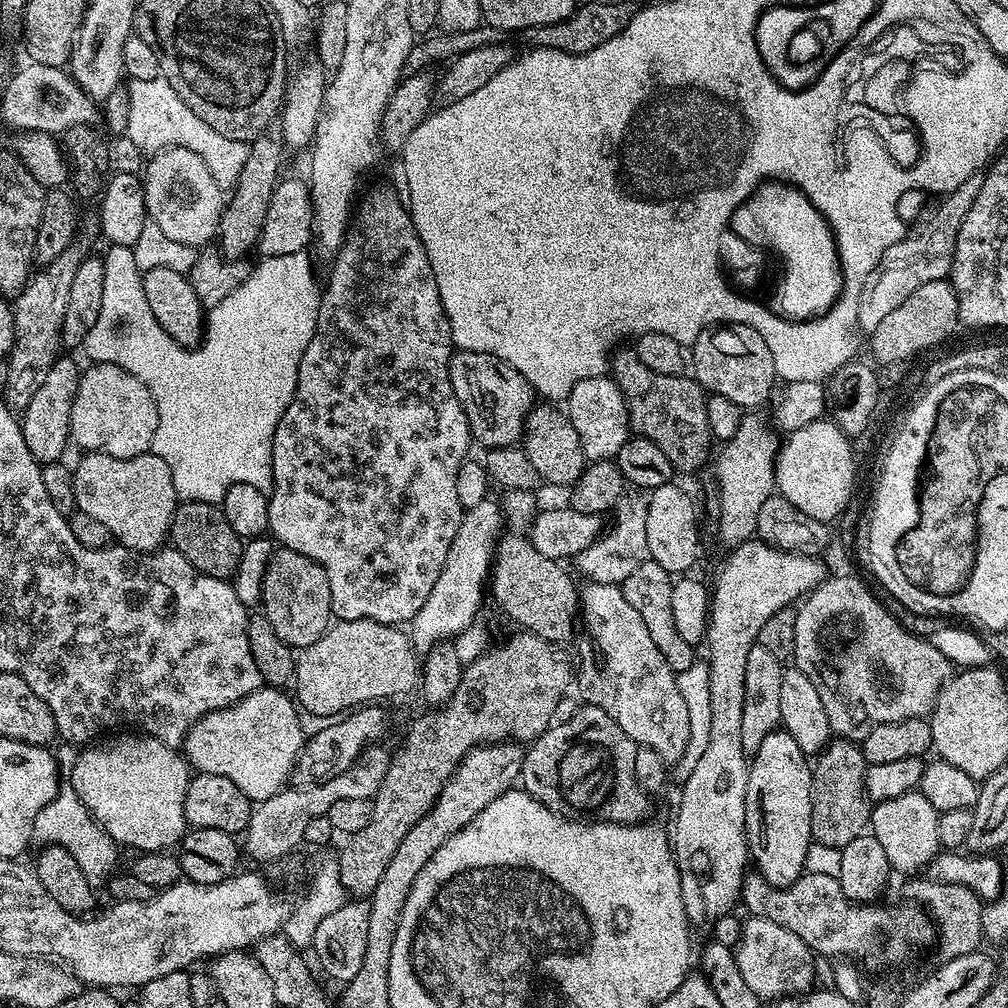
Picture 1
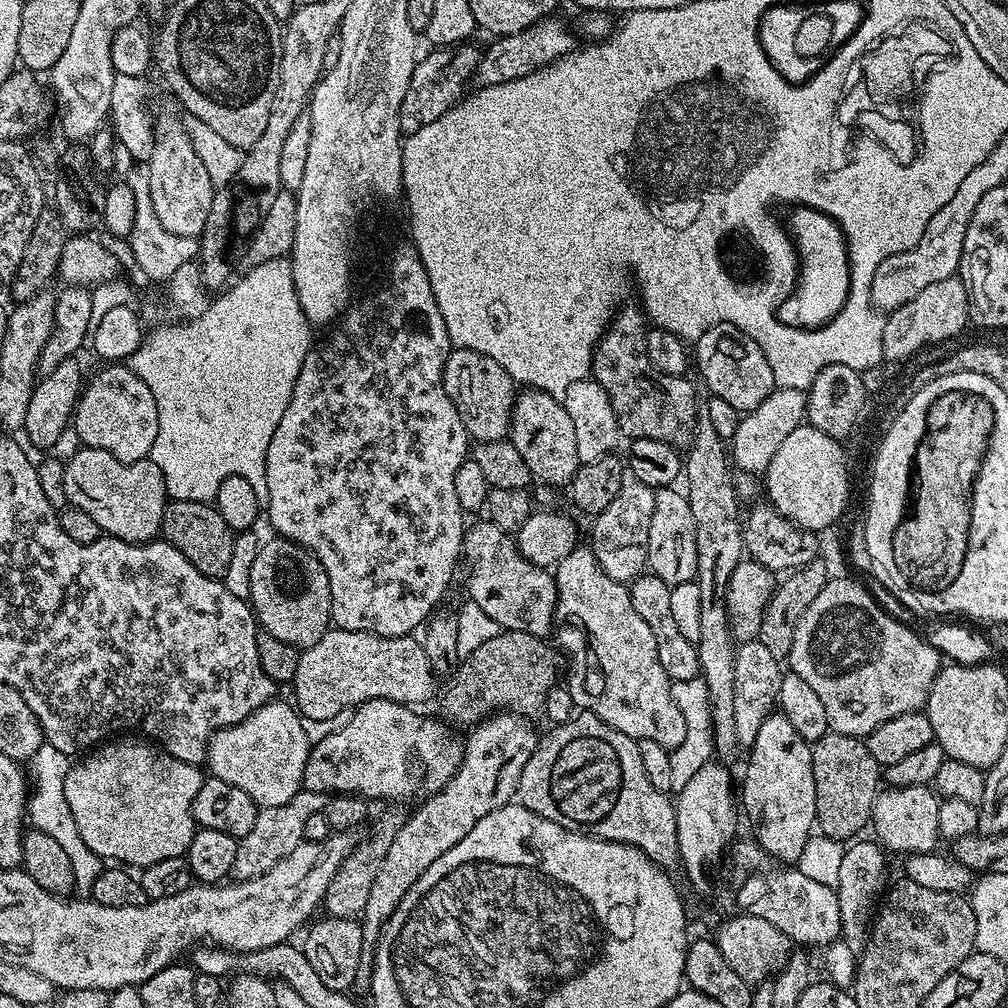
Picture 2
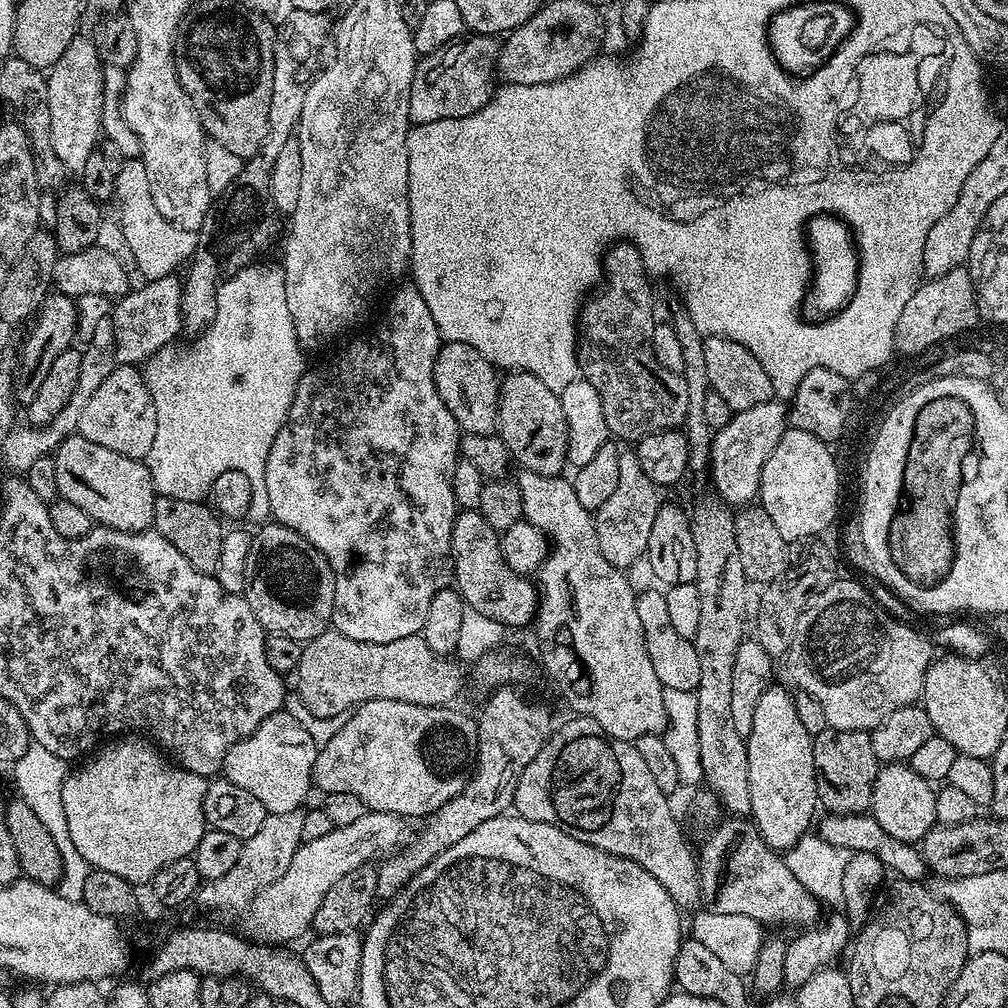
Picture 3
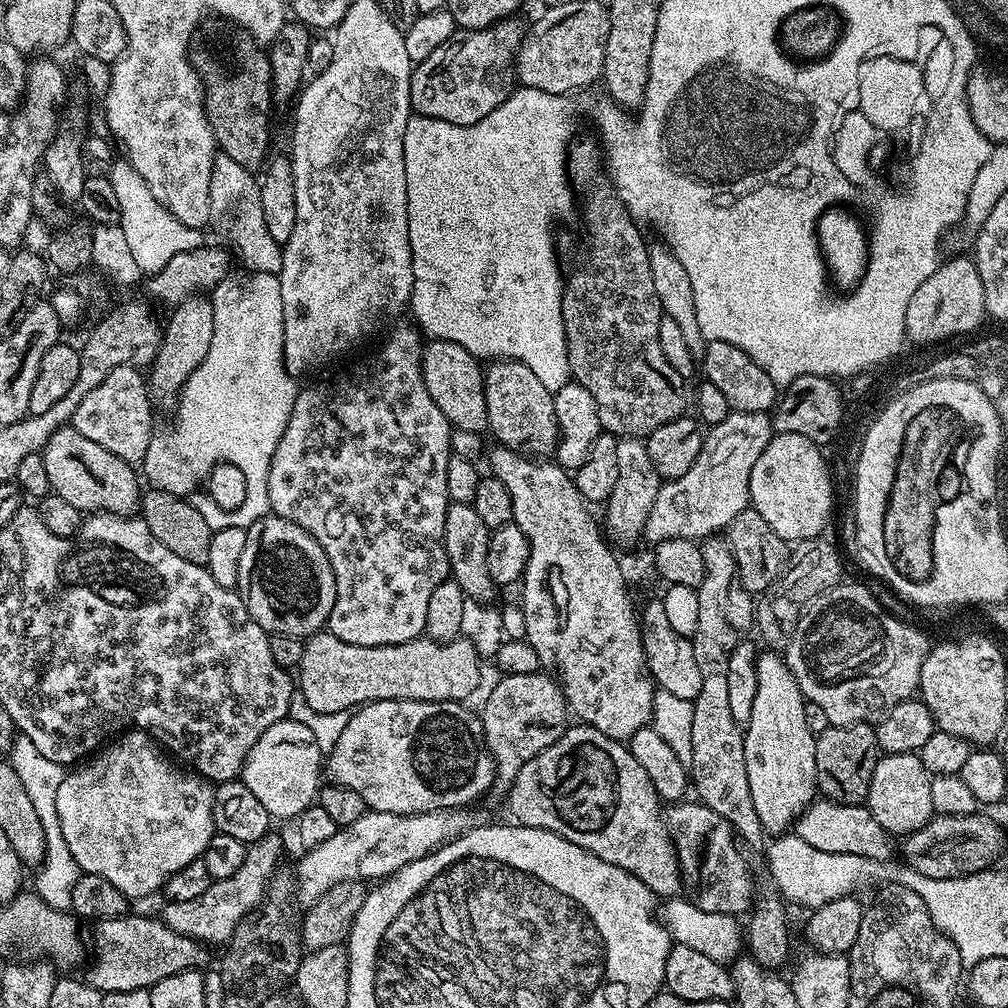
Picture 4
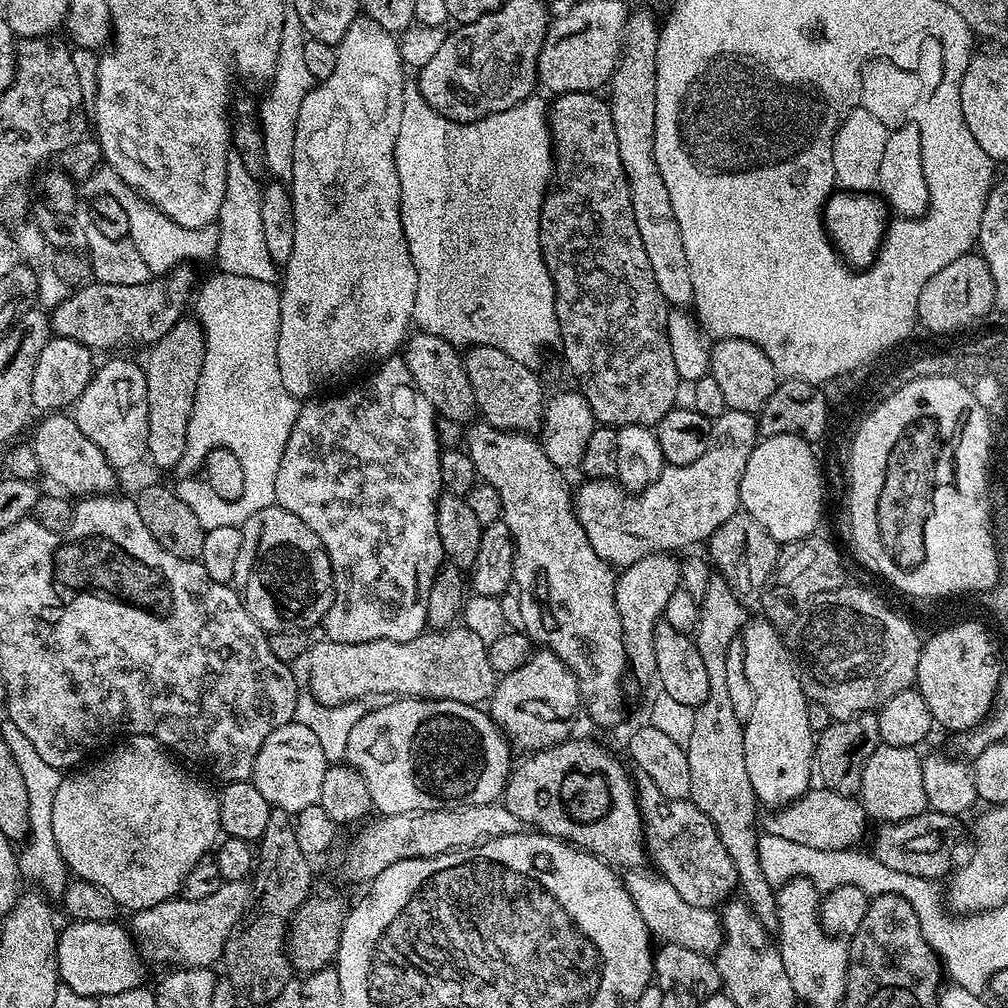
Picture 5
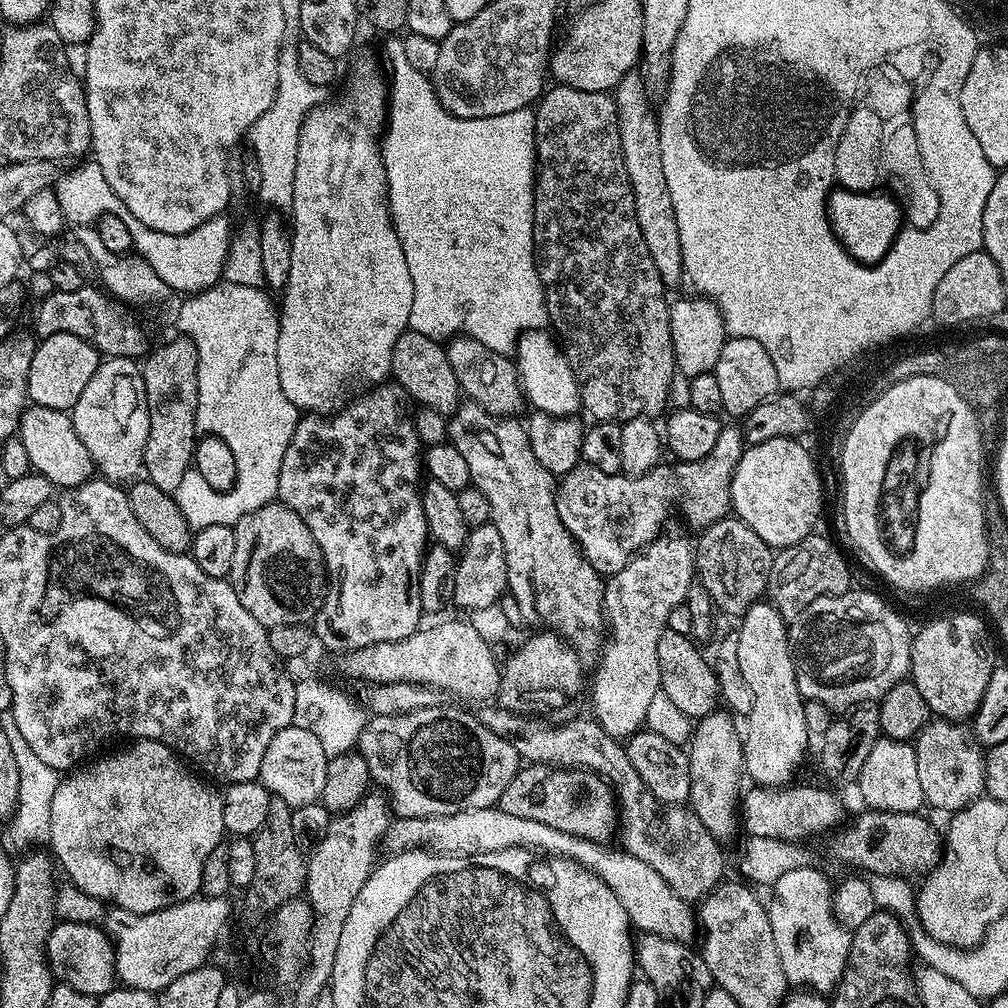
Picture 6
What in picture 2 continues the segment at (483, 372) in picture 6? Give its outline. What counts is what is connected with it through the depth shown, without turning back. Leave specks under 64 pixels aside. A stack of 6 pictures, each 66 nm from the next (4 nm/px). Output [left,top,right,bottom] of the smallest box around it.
[508,388,581,486]

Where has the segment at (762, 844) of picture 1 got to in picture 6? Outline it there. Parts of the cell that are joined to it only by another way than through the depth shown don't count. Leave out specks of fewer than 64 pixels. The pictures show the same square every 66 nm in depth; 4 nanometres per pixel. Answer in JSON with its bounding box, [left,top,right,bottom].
[738,602,810,788]

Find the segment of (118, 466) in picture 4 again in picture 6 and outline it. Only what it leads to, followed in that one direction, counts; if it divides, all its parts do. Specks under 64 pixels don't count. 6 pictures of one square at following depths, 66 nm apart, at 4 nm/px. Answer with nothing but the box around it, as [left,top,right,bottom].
[18,404,93,490]

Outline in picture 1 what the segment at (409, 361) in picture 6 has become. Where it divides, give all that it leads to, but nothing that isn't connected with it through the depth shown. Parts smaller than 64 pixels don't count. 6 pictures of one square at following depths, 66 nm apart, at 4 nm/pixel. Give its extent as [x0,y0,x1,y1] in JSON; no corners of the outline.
[450,351,538,450]

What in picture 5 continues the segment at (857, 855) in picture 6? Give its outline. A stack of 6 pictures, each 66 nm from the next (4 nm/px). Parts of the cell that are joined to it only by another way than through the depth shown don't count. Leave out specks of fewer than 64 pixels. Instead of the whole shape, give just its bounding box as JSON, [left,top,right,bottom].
[870,810,960,882]

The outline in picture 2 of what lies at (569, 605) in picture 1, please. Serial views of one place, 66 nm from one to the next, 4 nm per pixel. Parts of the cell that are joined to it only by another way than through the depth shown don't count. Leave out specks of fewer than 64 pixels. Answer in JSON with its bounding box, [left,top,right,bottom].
[462,518,559,638]

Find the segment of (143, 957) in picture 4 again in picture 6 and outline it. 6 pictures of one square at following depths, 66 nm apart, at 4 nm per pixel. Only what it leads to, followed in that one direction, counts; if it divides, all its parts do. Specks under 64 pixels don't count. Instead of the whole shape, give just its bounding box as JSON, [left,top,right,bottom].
[48,920,117,997]

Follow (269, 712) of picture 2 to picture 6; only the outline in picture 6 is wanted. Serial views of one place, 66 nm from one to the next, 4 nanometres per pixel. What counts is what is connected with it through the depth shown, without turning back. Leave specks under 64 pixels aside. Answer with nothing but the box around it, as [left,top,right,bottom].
[259,726,328,809]

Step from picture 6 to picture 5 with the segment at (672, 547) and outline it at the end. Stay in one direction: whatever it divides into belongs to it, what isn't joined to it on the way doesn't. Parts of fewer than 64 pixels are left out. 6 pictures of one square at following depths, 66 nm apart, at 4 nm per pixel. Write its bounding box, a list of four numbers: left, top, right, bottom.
[616,552,681,680]

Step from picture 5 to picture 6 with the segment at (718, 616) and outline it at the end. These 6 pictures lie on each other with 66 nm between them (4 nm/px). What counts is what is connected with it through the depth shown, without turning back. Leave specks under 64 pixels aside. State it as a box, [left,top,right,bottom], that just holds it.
[686,710,746,842]

